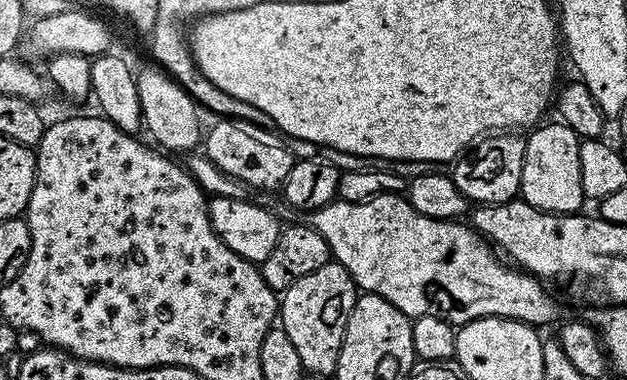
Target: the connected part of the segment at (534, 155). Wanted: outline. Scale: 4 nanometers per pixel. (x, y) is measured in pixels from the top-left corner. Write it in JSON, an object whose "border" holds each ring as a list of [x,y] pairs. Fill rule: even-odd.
{"border":[[[561,122],[547,123],[540,123],[530,133],[532,136],[526,137],[525,166],[521,170],[519,196],[526,204],[537,206],[537,210],[542,212],[575,214],[582,209],[579,207],[585,204],[581,186],[581,154],[579,153],[581,138]]]}

